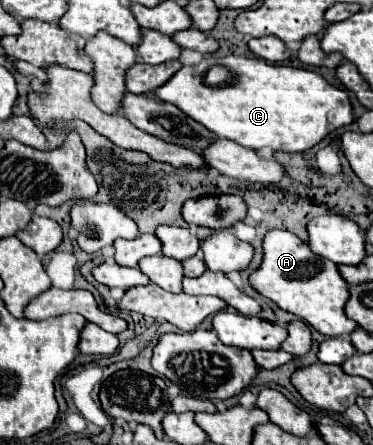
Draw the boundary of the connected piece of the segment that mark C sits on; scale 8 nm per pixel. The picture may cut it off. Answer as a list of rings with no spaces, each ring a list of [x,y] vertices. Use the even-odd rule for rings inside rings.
[[[208,57],[198,65],[184,65],[178,75],[156,89],[156,97],[176,105],[194,121],[210,127],[216,137],[236,141],[250,149],[270,147],[272,151],[304,153],[334,129],[354,121],[346,89],[330,85],[314,71],[276,65],[258,57]],[[218,63],[236,77],[232,85],[206,85],[208,69]]]

